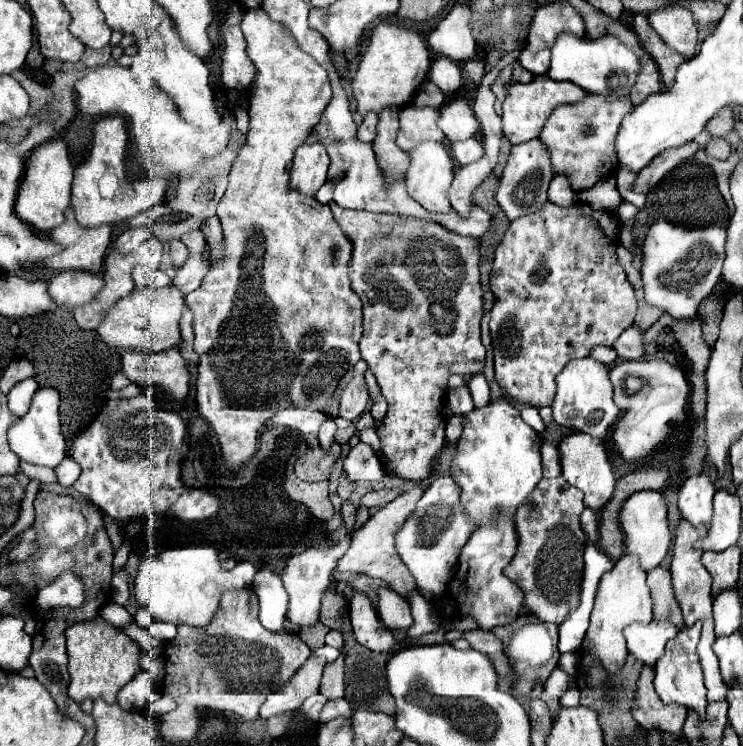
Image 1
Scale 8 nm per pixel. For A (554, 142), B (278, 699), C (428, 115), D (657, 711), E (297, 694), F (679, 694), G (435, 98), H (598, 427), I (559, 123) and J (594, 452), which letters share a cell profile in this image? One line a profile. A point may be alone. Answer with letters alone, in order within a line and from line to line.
A I
B E
C
D
F
G
H
J

